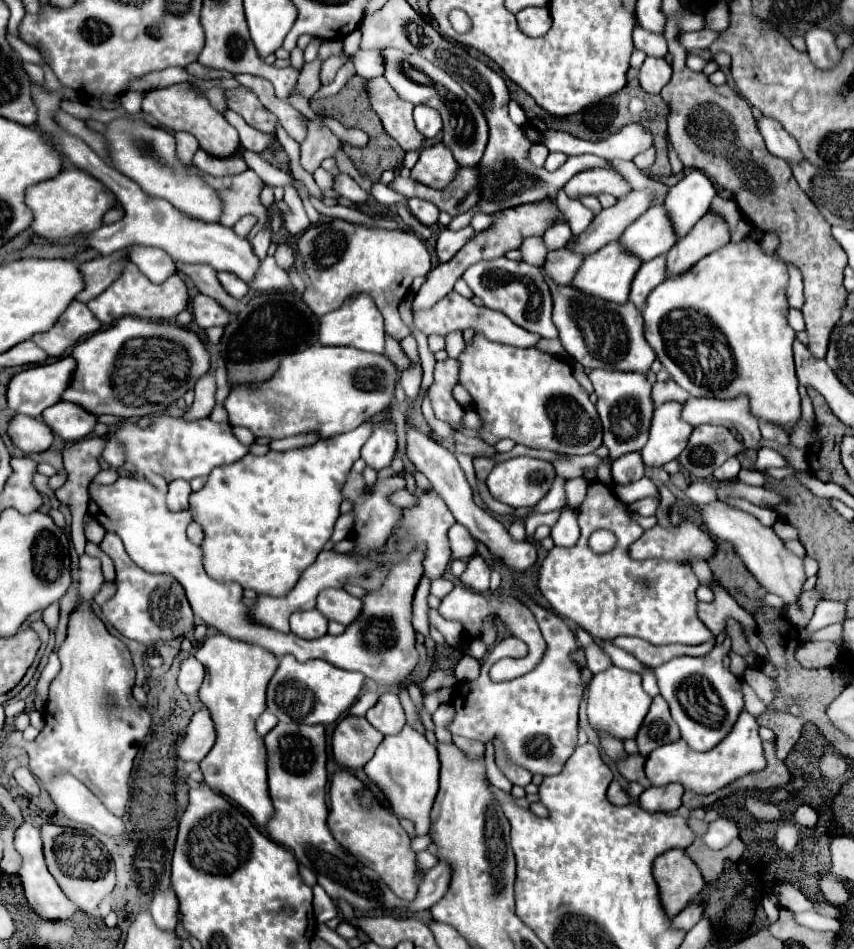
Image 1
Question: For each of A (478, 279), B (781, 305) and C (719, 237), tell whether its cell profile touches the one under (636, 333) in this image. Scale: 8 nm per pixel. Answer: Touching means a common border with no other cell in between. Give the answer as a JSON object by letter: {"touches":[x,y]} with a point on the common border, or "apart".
{"A":{"touches":[545,280]},"B":{"touches":[645,336]},"C":"apart"}

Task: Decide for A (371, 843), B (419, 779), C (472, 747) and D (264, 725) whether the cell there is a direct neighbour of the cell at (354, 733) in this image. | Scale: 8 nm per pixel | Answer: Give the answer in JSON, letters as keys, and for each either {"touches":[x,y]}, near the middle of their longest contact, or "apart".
{"A":{"touches":[348,769]},"B":{"touches":[375,752]},"C":"apart","D":"apart"}

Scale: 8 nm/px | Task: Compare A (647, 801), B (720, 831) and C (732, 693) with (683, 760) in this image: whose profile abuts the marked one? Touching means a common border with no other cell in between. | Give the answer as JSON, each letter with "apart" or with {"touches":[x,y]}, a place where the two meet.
{"A":{"touches":[670,783]},"B":"apart","C":{"touches":[714,745]}}

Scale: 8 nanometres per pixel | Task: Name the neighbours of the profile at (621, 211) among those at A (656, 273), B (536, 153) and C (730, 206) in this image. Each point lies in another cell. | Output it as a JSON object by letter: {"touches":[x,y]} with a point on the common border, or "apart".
{"A":"apart","B":"apart","C":"apart"}

